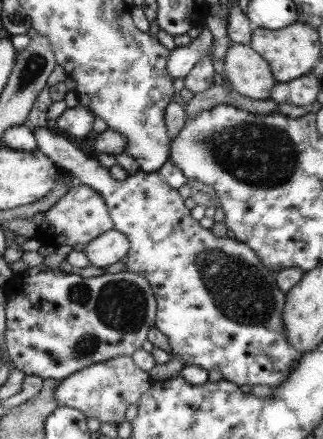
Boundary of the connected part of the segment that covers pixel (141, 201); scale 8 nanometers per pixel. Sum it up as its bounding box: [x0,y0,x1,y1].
[30,126,302,388]

